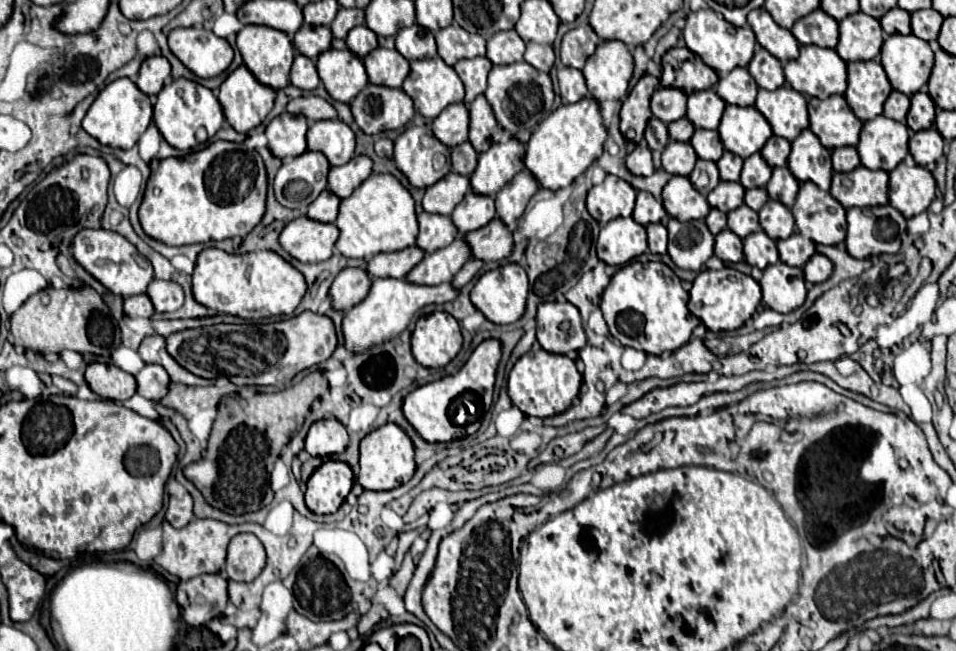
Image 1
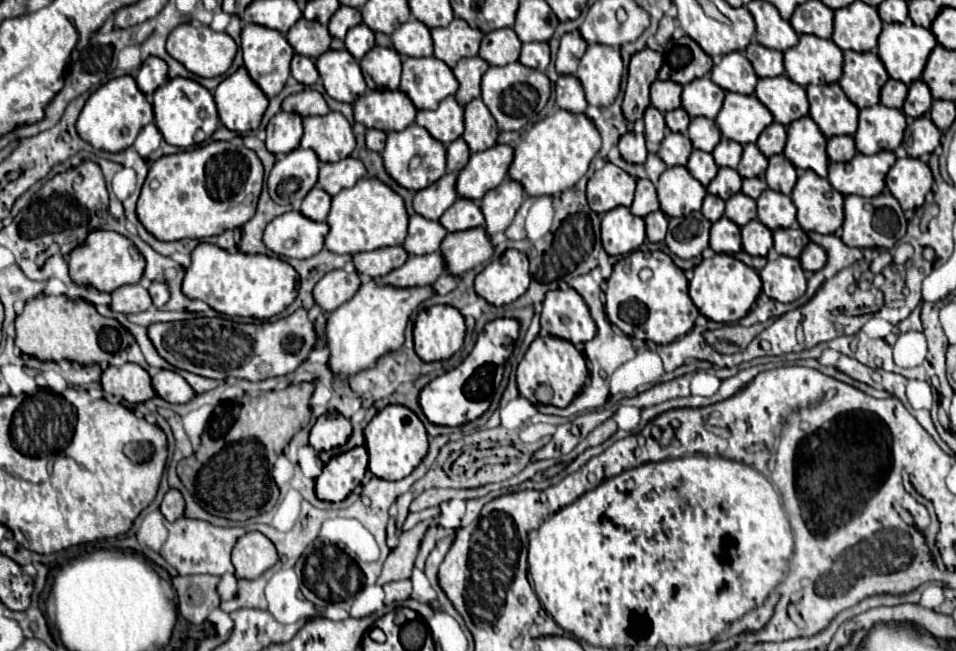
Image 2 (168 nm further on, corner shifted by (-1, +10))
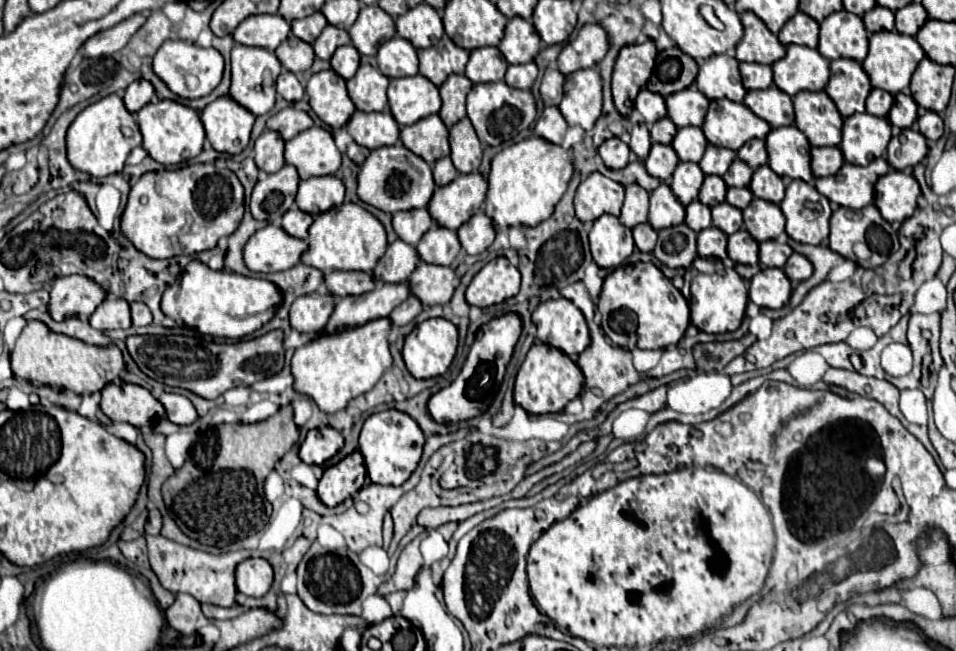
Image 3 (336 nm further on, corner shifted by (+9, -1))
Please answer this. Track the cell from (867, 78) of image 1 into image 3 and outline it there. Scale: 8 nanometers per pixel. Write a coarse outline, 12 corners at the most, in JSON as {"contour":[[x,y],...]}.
{"contour":[[855,60],[831,62],[825,88],[847,118],[865,112],[871,80]]}

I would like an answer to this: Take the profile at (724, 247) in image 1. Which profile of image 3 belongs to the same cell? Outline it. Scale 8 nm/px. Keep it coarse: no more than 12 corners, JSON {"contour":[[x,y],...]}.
{"contour":[[715,226],[697,234],[701,258],[717,258],[727,268],[727,234]]}

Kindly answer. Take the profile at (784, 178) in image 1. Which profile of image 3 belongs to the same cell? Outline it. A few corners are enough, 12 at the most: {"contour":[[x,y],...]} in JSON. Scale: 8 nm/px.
{"contour":[[767,164],[753,172],[749,190],[779,204],[785,184]]}

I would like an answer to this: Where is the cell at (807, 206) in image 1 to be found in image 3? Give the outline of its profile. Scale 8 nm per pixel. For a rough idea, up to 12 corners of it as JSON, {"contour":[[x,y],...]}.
{"contour":[[793,180],[779,204],[787,234],[803,244],[829,236],[831,204]]}

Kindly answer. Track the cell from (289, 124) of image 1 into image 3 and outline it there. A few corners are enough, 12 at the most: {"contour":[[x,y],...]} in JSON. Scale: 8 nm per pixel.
{"contour":[[275,130],[255,140],[255,162],[265,172],[285,164],[285,140]]}

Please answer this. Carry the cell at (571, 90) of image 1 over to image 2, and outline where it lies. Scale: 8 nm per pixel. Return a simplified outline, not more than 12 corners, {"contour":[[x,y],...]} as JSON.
{"contour":[[559,77],[555,101],[569,113],[585,113],[587,101],[577,77]]}

